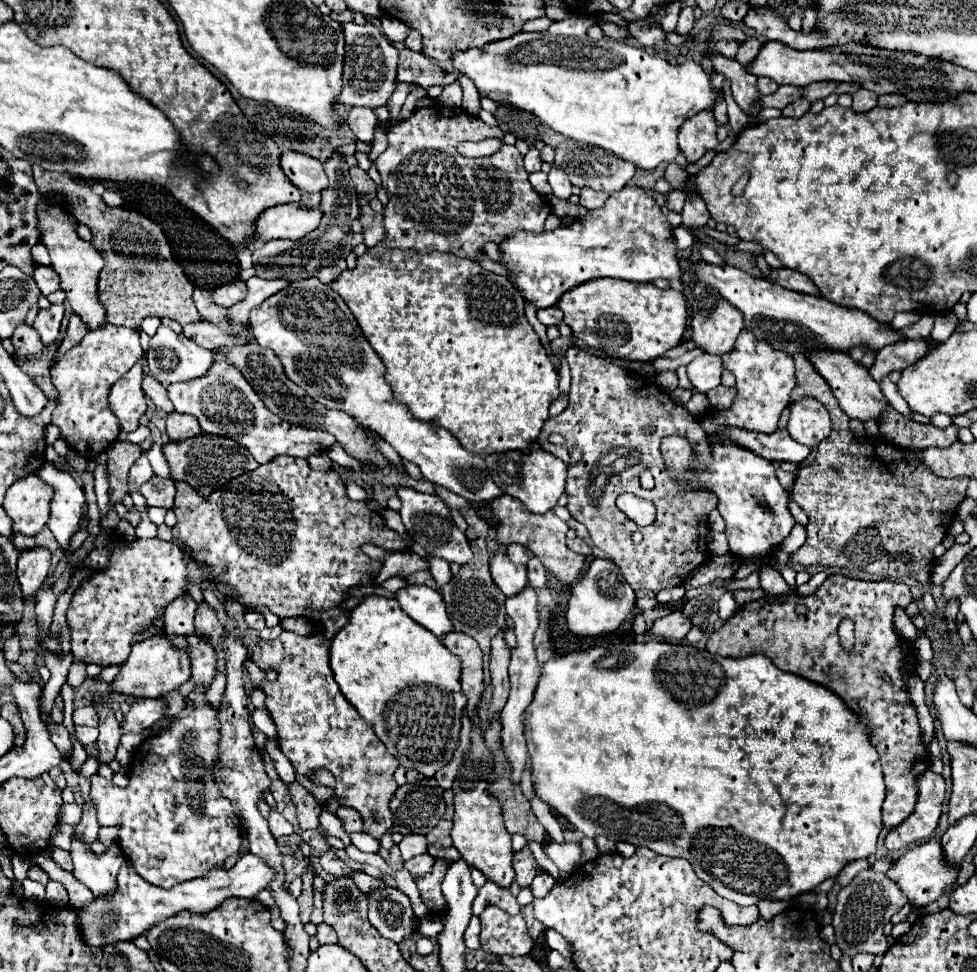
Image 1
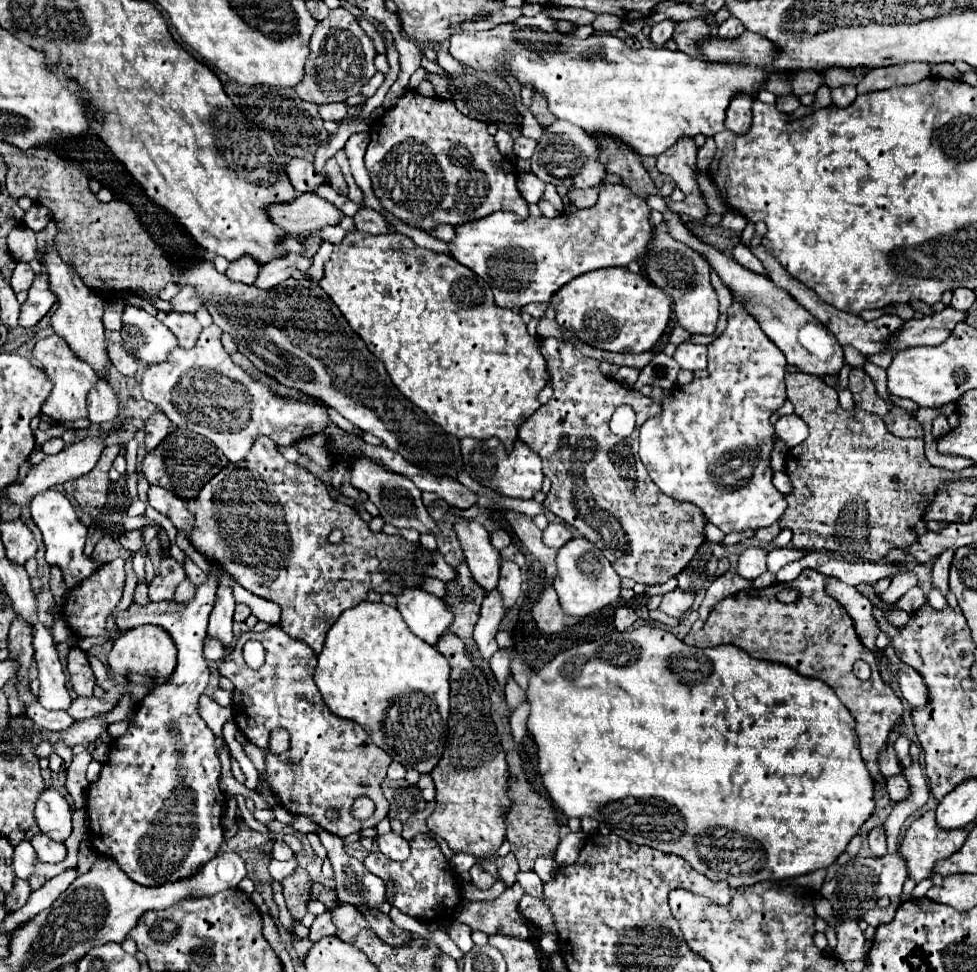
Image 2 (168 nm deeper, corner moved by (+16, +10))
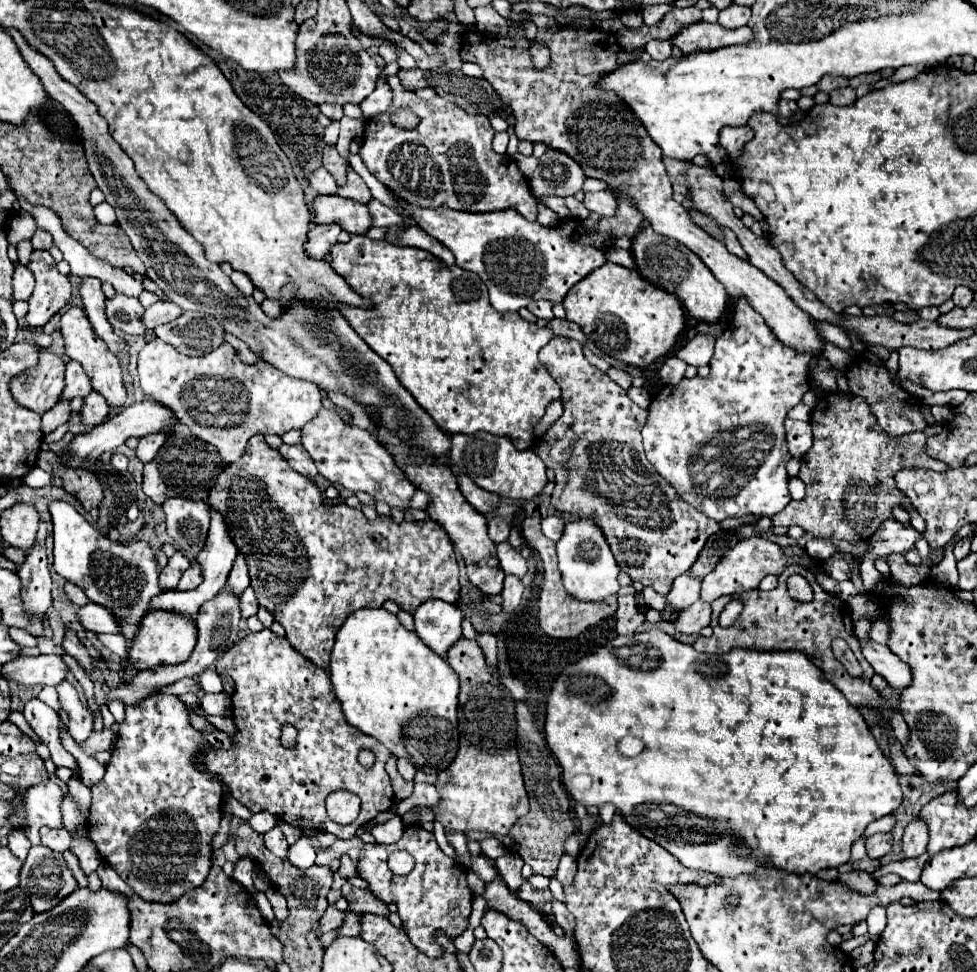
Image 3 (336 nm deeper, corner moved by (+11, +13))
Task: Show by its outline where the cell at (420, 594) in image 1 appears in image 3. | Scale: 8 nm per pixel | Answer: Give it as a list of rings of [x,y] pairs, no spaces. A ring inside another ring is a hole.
[[[431,598],[413,612],[415,632],[439,656],[445,656],[453,642],[461,638],[463,612],[459,606]]]

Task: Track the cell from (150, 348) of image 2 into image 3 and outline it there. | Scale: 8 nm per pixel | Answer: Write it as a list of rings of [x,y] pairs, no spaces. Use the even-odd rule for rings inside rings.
[[[117,294],[115,298],[107,300],[105,310],[107,310],[107,318],[115,330],[131,334],[131,336],[145,336],[147,334],[147,330],[141,322],[145,308],[141,306],[141,302],[137,298]]]

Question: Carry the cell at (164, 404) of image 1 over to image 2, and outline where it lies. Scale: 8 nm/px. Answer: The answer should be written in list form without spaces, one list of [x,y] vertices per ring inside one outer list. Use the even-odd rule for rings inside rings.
[[[108,343],[108,357],[112,361],[112,365],[122,373],[122,375],[136,375],[136,359],[132,353],[128,353],[120,343]]]

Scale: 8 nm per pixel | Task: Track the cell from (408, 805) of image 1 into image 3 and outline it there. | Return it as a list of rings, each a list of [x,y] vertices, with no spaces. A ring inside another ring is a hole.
[[[393,756],[389,758],[385,770],[387,770],[389,778],[391,778],[391,786],[393,786],[393,790],[395,790],[395,798],[397,798],[397,800],[405,800],[405,798],[409,798],[409,796],[413,794],[413,786],[415,786],[415,782],[409,782],[409,780],[401,778],[401,774],[397,772],[395,758],[393,758]]]

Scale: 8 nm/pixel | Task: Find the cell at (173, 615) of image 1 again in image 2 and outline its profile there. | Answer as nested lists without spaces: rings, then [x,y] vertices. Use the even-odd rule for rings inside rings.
[[[166,555],[162,559],[158,575],[148,585],[148,597],[150,597],[150,601],[158,603],[158,601],[170,601],[170,599],[174,599],[174,589],[178,587],[180,581],[184,581],[184,577],[186,577],[184,567],[176,559],[172,559],[170,555]]]

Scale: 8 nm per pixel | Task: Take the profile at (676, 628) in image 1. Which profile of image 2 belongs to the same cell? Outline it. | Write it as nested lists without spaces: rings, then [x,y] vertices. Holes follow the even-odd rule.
[[[676,587],[674,591],[670,591],[670,593],[666,593],[662,597],[660,611],[668,613],[668,615],[672,615],[676,619],[680,619],[692,607],[692,603],[694,603],[694,595],[692,593],[686,593],[686,591],[682,591],[682,589]]]

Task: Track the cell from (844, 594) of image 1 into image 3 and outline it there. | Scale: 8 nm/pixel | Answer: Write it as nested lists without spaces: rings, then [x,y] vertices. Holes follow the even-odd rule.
[[[787,566],[783,570],[783,574],[779,576],[779,584],[775,590],[771,592],[763,592],[763,590],[751,590],[745,594],[739,594],[737,598],[743,600],[745,608],[741,612],[741,616],[735,620],[733,626],[729,628],[721,628],[717,618],[723,610],[723,606],[733,600],[733,596],[721,596],[715,602],[711,602],[713,608],[713,616],[711,616],[711,628],[713,628],[713,636],[703,638],[699,636],[697,642],[693,644],[695,650],[699,652],[711,652],[711,654],[723,654],[729,652],[733,648],[749,648],[749,650],[757,650],[757,652],[773,652],[773,650],[797,650],[803,652],[817,668],[823,670],[823,674],[827,676],[827,680],[841,690],[841,694],[847,698],[849,704],[853,704],[855,708],[871,708],[875,714],[883,714],[885,708],[891,708],[889,698],[883,698],[873,686],[871,686],[871,666],[869,662],[863,658],[861,654],[861,646],[859,646],[859,638],[853,632],[853,620],[851,620],[851,612],[847,608],[847,604],[843,604],[837,596],[825,592],[813,574],[807,574],[807,570],[801,570],[801,566]],[[791,574],[801,574],[809,580],[809,584],[813,586],[815,598],[811,602],[797,602],[787,594],[787,578]],[[833,638],[843,638],[849,648],[853,650],[853,654],[857,656],[859,664],[863,666],[863,676],[851,676],[845,666],[833,656],[831,652],[831,642]]]

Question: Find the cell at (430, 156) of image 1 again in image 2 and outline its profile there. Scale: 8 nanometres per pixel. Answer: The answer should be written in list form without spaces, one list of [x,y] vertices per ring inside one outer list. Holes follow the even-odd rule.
[[[416,91],[400,95],[396,105],[370,125],[370,143],[364,155],[364,165],[370,173],[372,187],[382,207],[404,223],[430,231],[440,223],[462,225],[476,221],[496,211],[514,211],[518,217],[528,217],[528,203],[516,187],[516,169],[494,143],[486,125],[462,115],[452,101],[442,97],[422,97]]]

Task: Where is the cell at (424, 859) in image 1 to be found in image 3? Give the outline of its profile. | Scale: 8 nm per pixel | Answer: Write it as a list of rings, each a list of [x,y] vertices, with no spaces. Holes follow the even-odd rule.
[[[393,816],[385,824],[375,824],[373,830],[371,830],[371,834],[373,834],[373,838],[379,844],[395,844],[403,836],[403,830],[405,830],[405,826],[401,824],[401,818],[399,816]]]

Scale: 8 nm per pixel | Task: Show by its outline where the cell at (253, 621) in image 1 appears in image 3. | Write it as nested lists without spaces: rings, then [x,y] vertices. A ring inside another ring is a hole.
[[[253,588],[245,590],[245,594],[241,594],[241,616],[247,620],[249,616],[255,616],[259,610],[259,602],[253,594]]]

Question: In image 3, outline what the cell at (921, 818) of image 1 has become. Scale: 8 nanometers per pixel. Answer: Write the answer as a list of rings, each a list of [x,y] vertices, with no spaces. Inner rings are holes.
[[[873,834],[871,838],[865,840],[865,844],[867,844],[867,854],[871,858],[881,858],[891,852],[893,836],[891,834]]]

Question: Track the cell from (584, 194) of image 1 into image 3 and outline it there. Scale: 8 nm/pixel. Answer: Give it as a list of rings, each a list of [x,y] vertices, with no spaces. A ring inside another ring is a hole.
[[[611,190],[587,192],[583,198],[583,204],[587,210],[597,212],[599,216],[609,216],[609,214],[613,214],[613,208],[617,208],[617,202],[615,202],[615,196]]]

